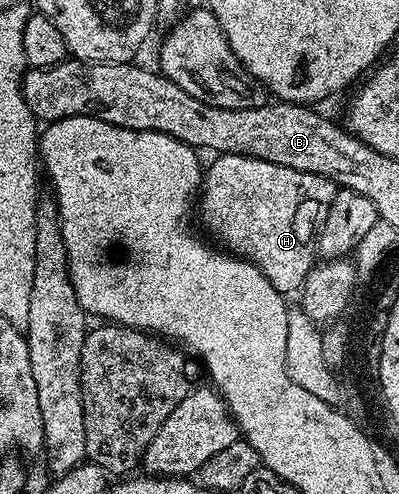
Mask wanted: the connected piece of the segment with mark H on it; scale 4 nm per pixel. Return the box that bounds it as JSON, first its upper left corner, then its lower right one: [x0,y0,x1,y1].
[197,153,337,297]

